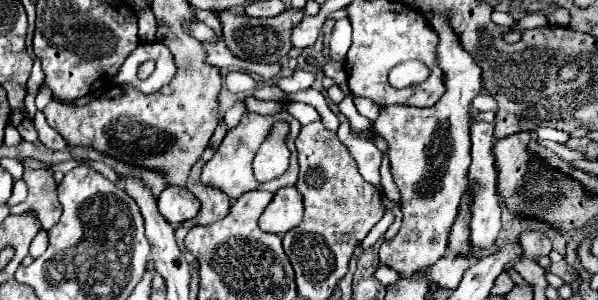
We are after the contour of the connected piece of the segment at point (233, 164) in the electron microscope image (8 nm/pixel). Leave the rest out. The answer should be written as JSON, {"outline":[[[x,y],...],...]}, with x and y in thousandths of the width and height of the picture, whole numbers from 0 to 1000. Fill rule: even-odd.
{"outline":[[[408,380],[401,413],[388,433],[381,433],[381,447],[375,453],[371,480],[365,487],[361,513],[355,520],[351,540],[344,540],[341,567],[338,567],[338,600],[341,613],[348,620],[358,620],[358,627],[368,627],[375,633],[388,667],[401,660],[408,640],[418,640],[418,633],[448,633],[448,640],[462,640],[465,627],[472,620],[488,620],[495,613],[495,593],[498,593],[498,533],[495,533],[495,493],[492,493],[492,467],[498,453],[498,433],[502,433],[502,407],[482,380],[462,380],[462,387],[425,387],[425,380]],[[465,400],[478,400],[482,420],[485,420],[485,440],[478,453],[478,473],[482,473],[482,500],[485,500],[485,553],[482,567],[462,593],[462,600],[452,600],[452,607],[431,607],[421,580],[421,533],[425,533],[425,513],[431,500],[431,487],[448,460],[455,420],[465,407]]]}

